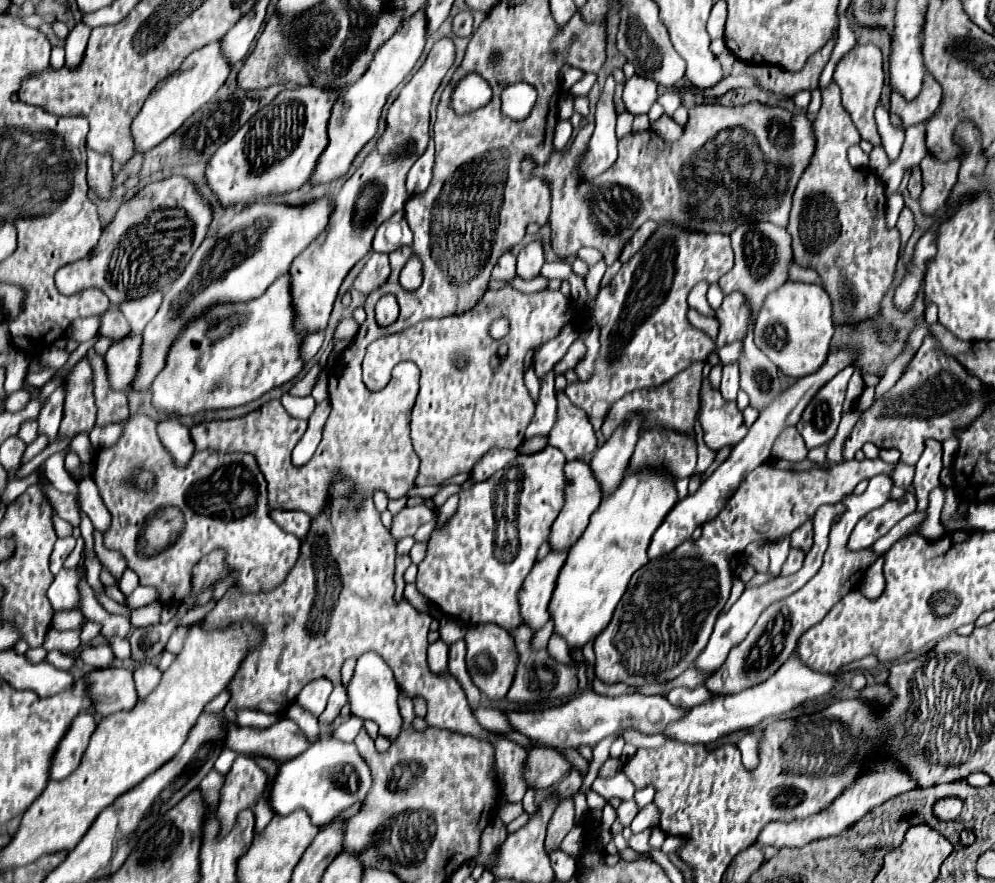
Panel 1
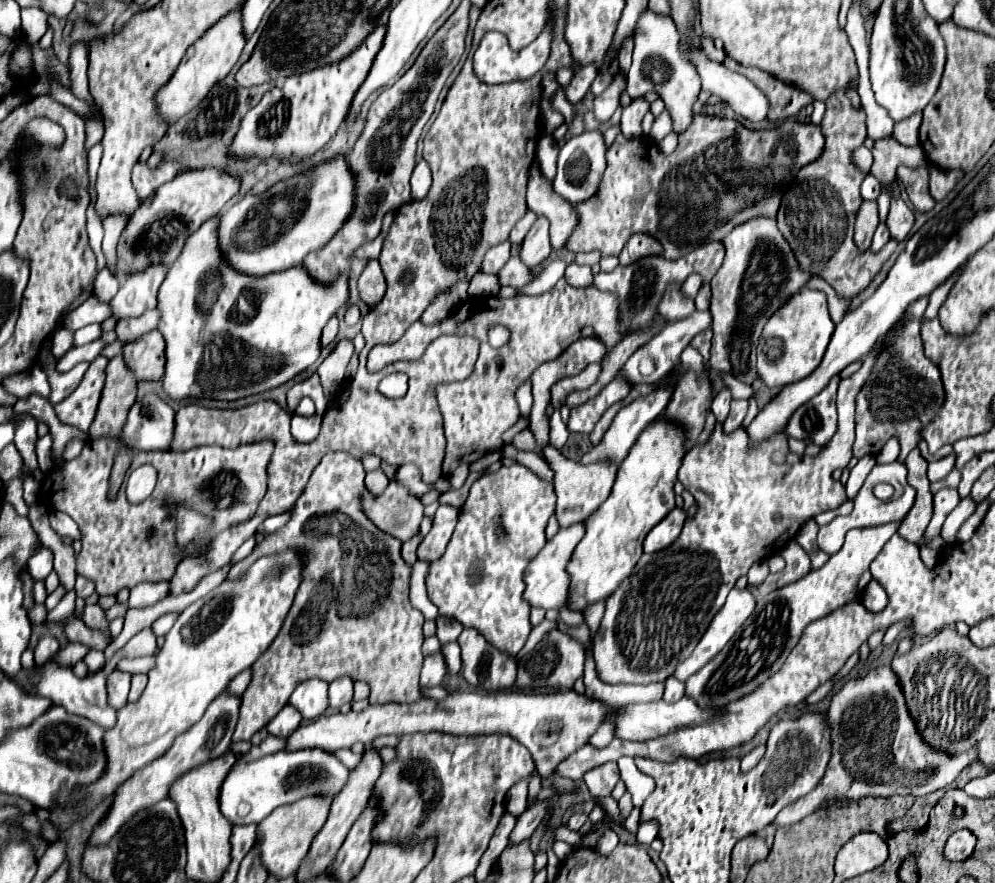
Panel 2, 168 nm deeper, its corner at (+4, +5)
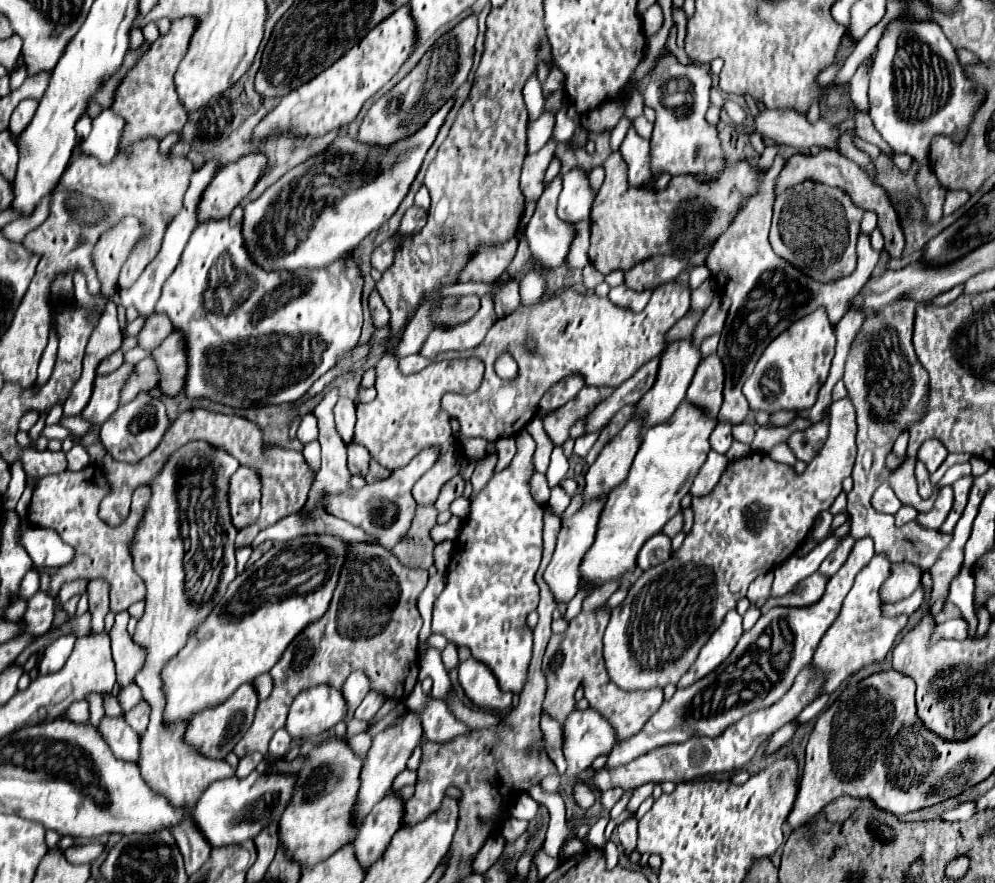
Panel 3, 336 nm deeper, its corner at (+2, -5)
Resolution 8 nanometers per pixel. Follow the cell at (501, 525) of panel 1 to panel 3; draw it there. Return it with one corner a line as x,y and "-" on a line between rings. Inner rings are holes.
527,430
517,435
517,454
511,464
495,474
487,486
471,498
471,514
463,524
461,536
455,542
455,556
447,572
447,586
433,606
433,632
443,634
457,646
467,646
475,660
483,662
499,682
499,688
511,694
521,694
529,670
533,634
525,622
527,614
537,608
539,586
535,574
543,552
543,506
529,492
529,482
535,472
533,454
536,443

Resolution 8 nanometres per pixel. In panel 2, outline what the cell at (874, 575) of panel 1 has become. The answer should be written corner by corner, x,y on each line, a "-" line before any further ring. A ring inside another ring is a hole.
875,578
861,592
861,604
871,612
879,612
879,610
883,610
887,606
887,594
885,594
883,586

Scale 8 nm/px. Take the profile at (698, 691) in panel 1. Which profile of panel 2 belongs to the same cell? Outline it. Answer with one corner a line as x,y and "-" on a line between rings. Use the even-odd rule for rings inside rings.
669,678
667,680
667,688
665,688
665,696
663,696
663,700
665,702
677,702
677,700
681,700
685,696
685,682
679,682
677,678

